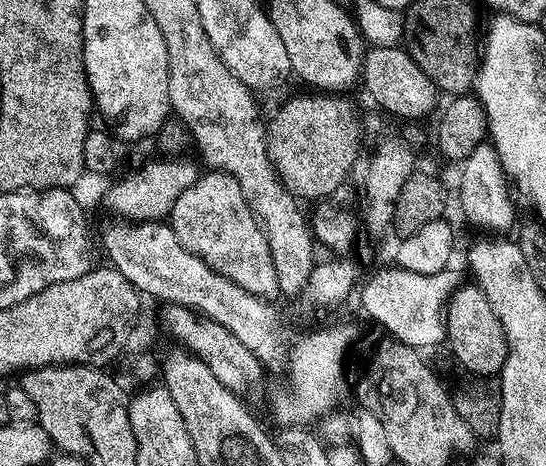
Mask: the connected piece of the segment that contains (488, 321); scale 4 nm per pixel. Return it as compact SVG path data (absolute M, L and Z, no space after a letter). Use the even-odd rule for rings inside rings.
M476 284L459 285L450 301L446 304L446 341L454 358L463 366L466 374L501 375L504 360L508 356L508 344L504 336L504 328L500 328L500 320L496 320L496 312L492 312L492 304L488 304L488 296Z

